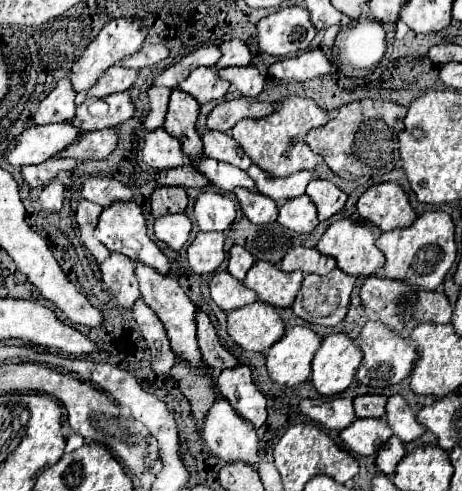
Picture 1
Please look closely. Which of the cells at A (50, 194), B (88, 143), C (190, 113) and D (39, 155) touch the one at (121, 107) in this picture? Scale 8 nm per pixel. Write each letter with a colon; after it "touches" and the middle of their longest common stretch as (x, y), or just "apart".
A: apart
B: touches (100, 129)
C: apart
D: touches (76, 126)

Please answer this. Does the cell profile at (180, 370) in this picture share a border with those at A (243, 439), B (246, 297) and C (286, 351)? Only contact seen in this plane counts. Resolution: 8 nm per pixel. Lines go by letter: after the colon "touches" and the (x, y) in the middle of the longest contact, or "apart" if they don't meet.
A: touches (207, 414)
B: apart
C: apart

